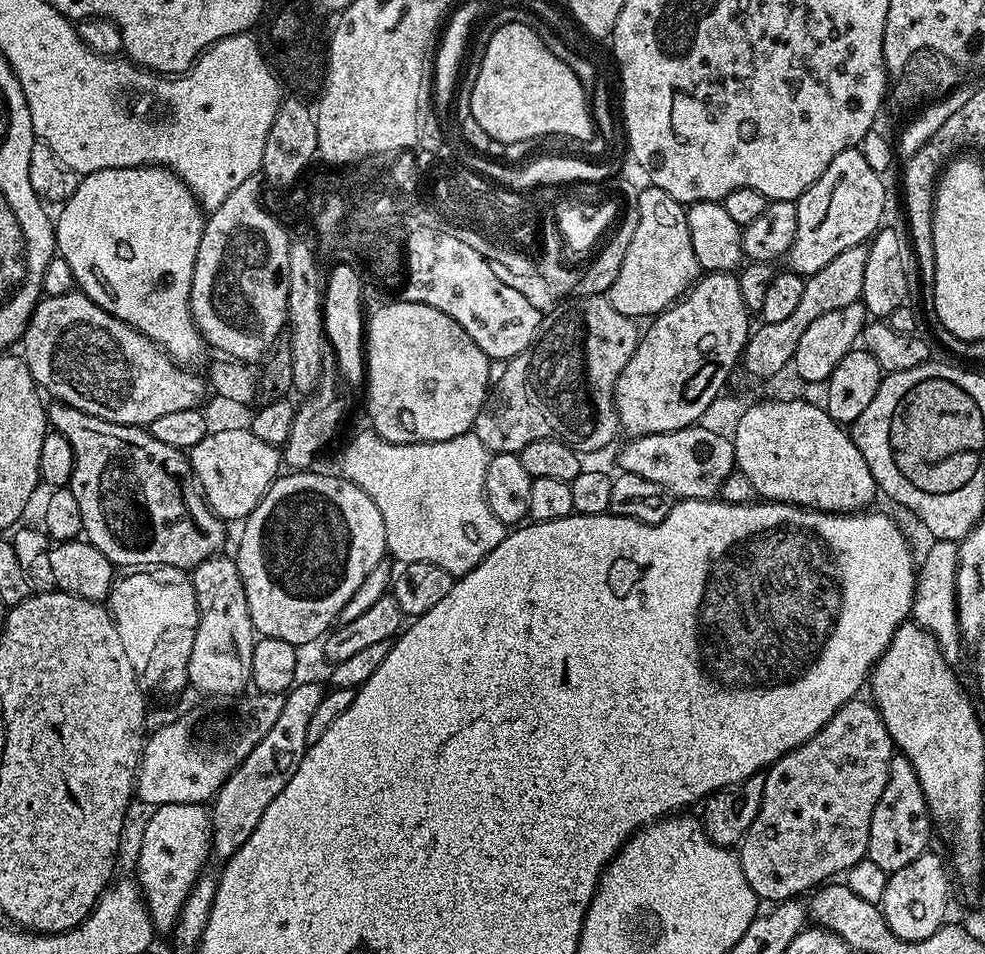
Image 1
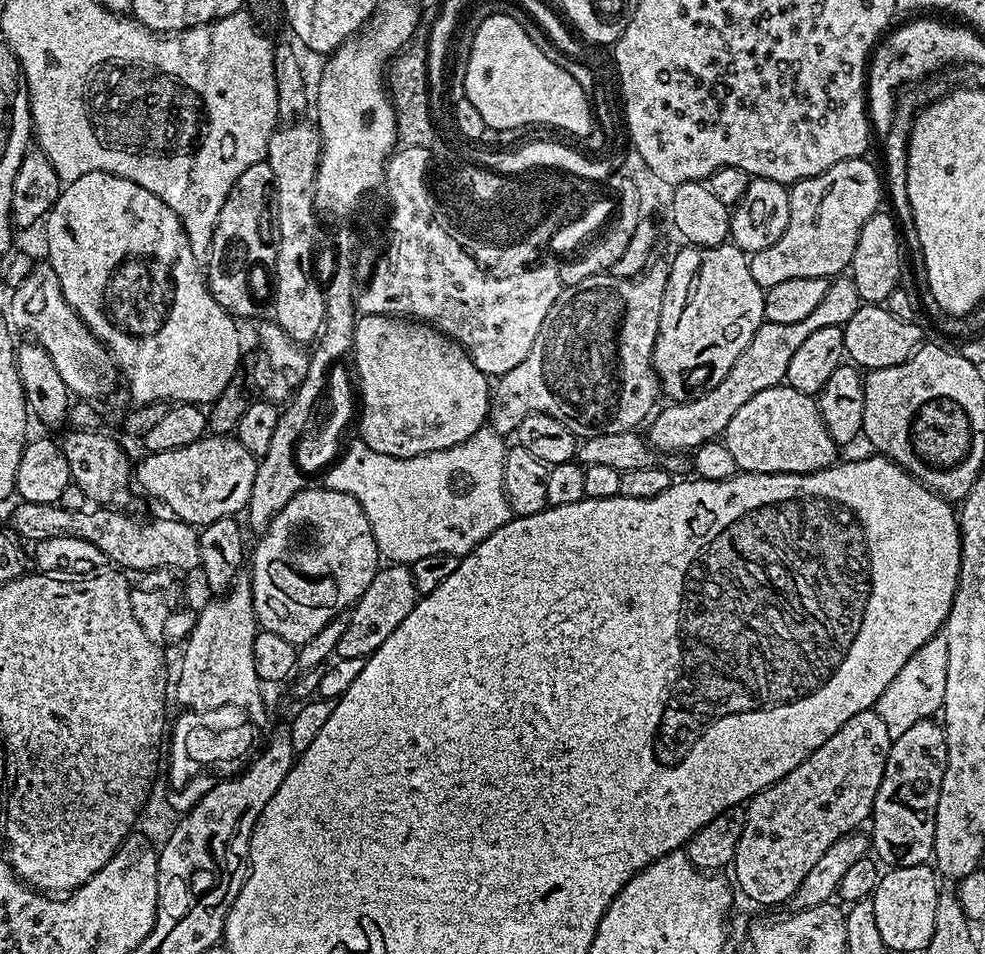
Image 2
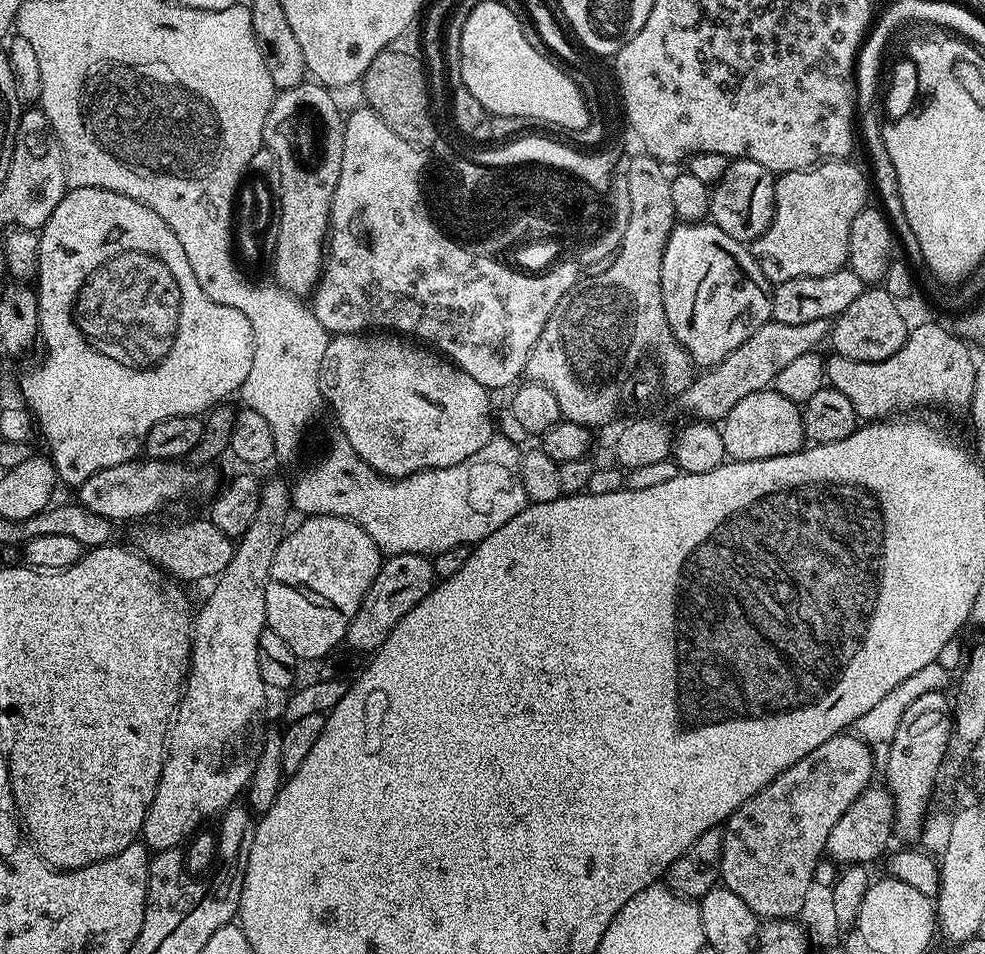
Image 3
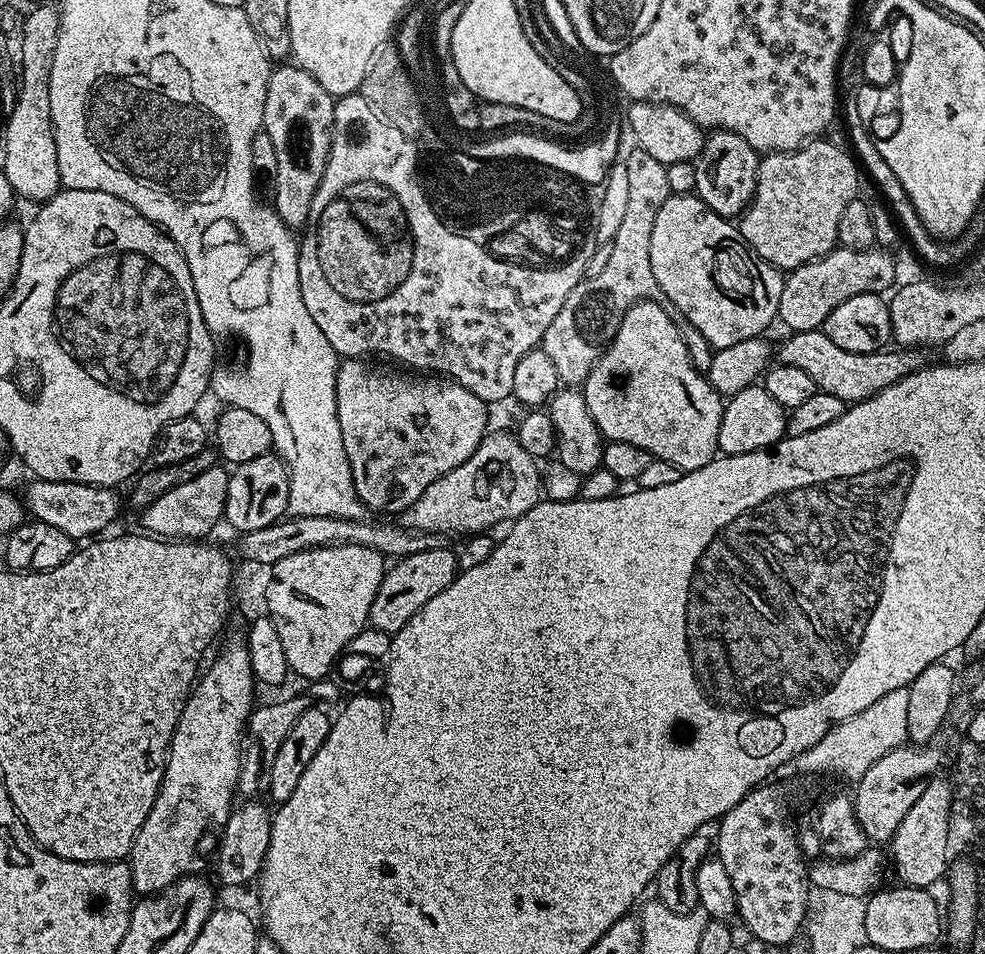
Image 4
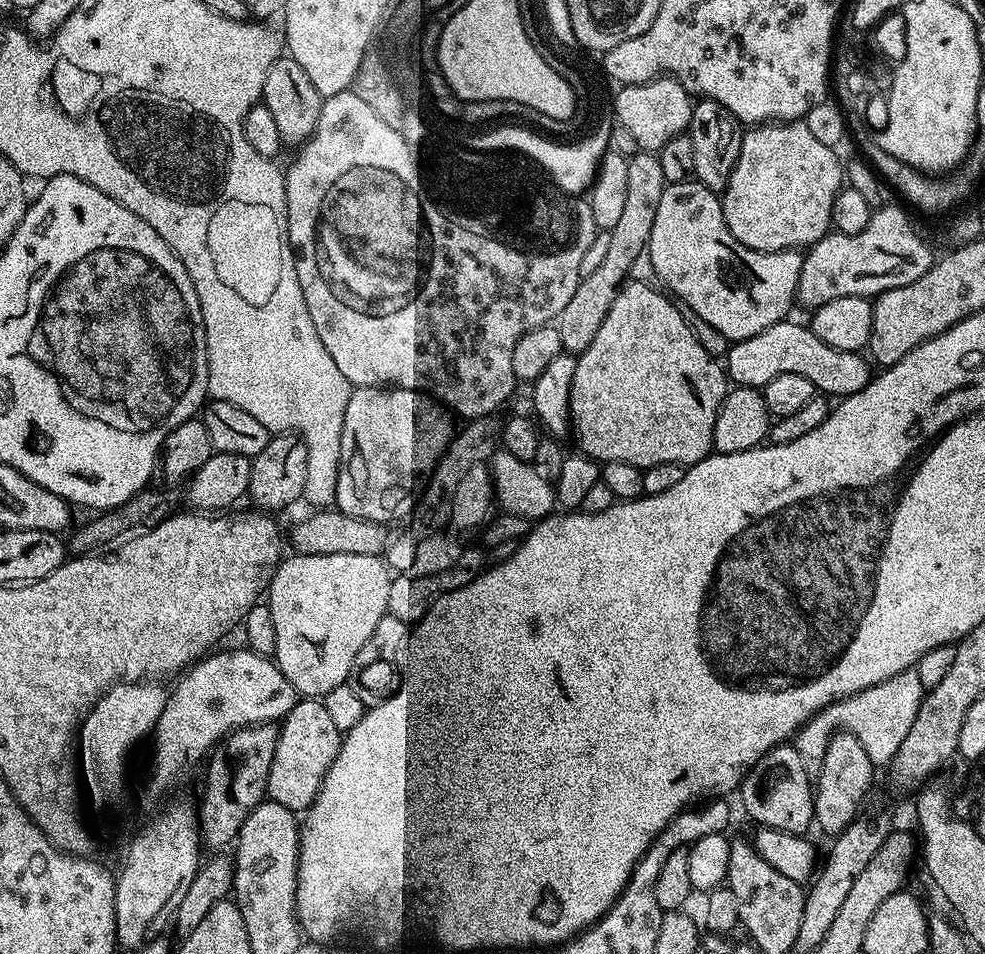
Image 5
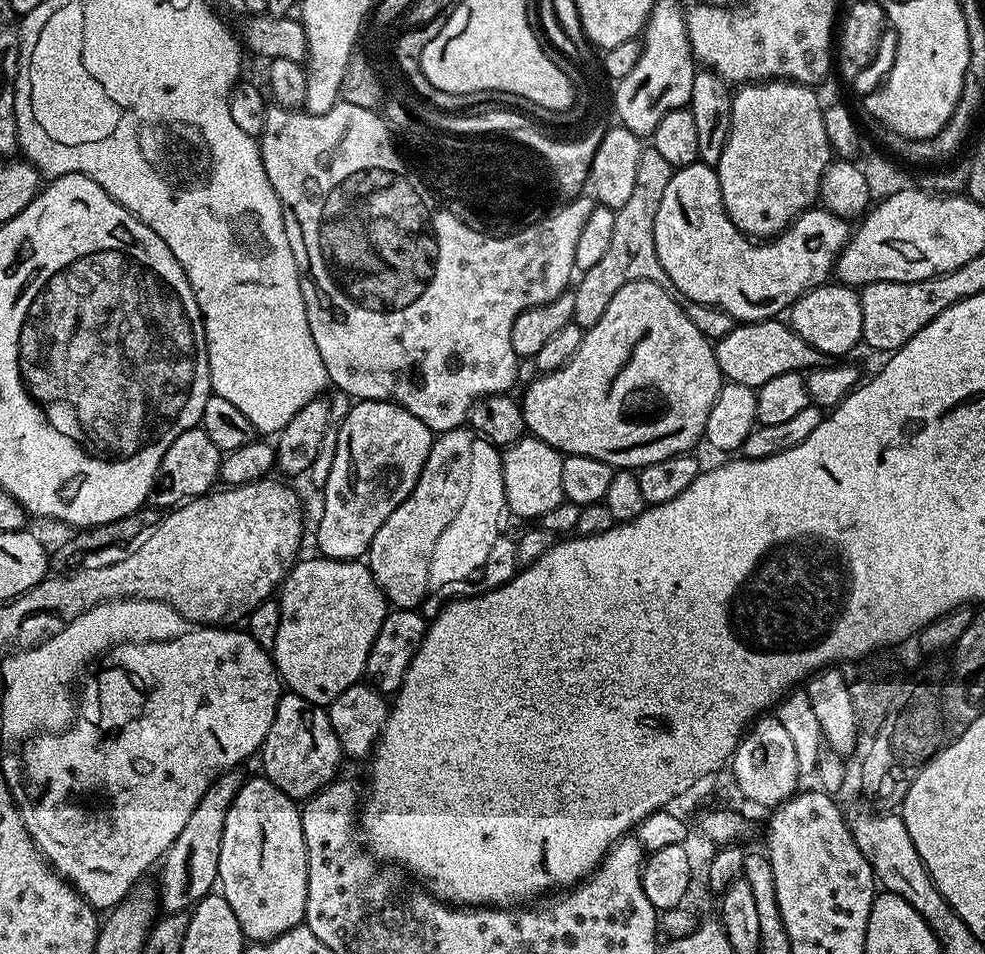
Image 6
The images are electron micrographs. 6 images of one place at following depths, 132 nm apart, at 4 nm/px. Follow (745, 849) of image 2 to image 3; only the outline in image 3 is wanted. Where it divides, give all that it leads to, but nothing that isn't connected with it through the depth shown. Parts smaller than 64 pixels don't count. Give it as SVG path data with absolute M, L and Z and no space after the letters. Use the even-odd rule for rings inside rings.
M841 734L822 742L818 750L810 750L806 758L794 762L778 778L774 778L758 794L754 794L737 812L733 812L724 828L720 880L749 907L754 915L767 920L792 920L799 917L806 890L812 882L817 864L825 855L826 838L838 818L873 783L872 750L855 734Z

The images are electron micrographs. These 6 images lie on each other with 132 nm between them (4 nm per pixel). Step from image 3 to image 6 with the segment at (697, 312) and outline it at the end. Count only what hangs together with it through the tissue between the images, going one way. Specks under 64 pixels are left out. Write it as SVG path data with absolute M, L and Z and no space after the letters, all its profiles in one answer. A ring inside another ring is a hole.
M697 162L673 171L670 186L666 186L654 218L654 250L658 250L658 262L662 262L662 270L666 270L668 284L684 300L721 308L732 316L733 321L753 324L787 313L798 297L825 283L833 275L836 257L848 244L848 224L845 217L835 216L823 206L813 206L779 236L767 242L753 242L738 230L738 226L734 226L734 222L730 222L722 202L715 167Z

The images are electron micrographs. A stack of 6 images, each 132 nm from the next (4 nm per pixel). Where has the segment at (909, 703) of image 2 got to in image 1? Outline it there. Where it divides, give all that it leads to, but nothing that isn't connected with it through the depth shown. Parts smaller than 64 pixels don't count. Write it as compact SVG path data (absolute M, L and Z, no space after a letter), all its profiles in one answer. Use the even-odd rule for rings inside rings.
M938 540L929 545L924 561L918 564L916 599L912 602L911 619L935 636L948 661L956 662L962 645L956 609L956 571L960 565L960 549L955 540Z

